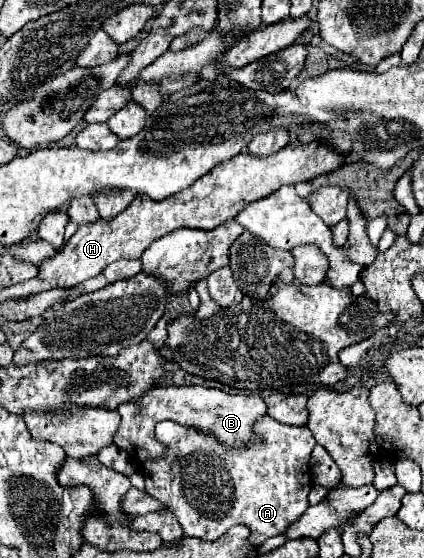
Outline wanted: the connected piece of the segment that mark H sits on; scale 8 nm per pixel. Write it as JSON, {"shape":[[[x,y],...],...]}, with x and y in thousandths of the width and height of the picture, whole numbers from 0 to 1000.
{"shape":[[[682,254],[663,272],[620,283],[597,283],[583,272],[568,272],[540,290],[498,301],[483,315],[474,315],[474,323],[460,323],[446,337],[380,362],[361,362],[347,351],[323,351],[314,366],[262,398],[229,394],[219,401],[186,405],[186,412],[153,441],[130,452],[130,459],[92,473],[92,498],[125,498],[130,513],[172,516],[177,509],[238,491],[257,473],[276,466],[333,462],[337,448],[384,419],[399,419],[417,409],[502,412],[517,401],[550,394],[578,366],[611,358],[616,351],[634,351],[672,330],[696,333],[705,326],[733,326],[757,312],[776,312],[800,301],[809,287],[814,283],[800,272],[781,272],[752,258],[715,262],[700,254]]]}

